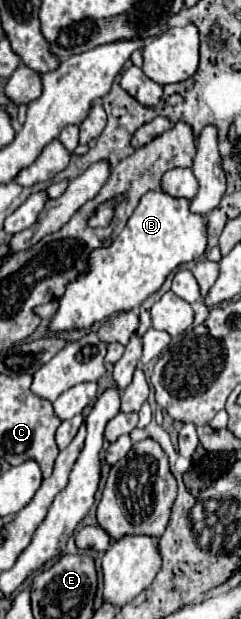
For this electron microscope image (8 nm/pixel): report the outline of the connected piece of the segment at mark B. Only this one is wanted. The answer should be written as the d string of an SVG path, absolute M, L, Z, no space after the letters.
M161 190L143 194L121 234L109 246L93 250L89 254L89 270L65 286L59 310L47 330L53 334L87 330L113 314L133 310L147 296L155 294L179 264L197 260L205 248L205 222L199 214L189 212L189 200L173 198Z

